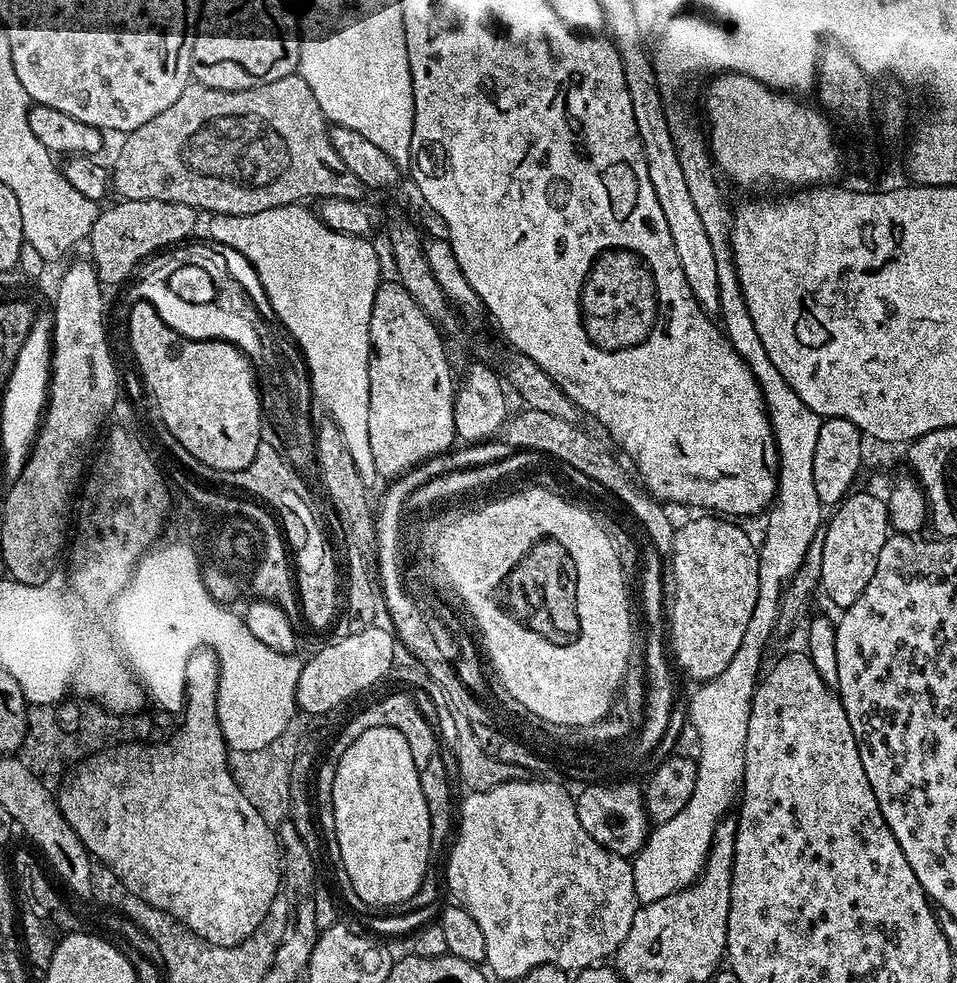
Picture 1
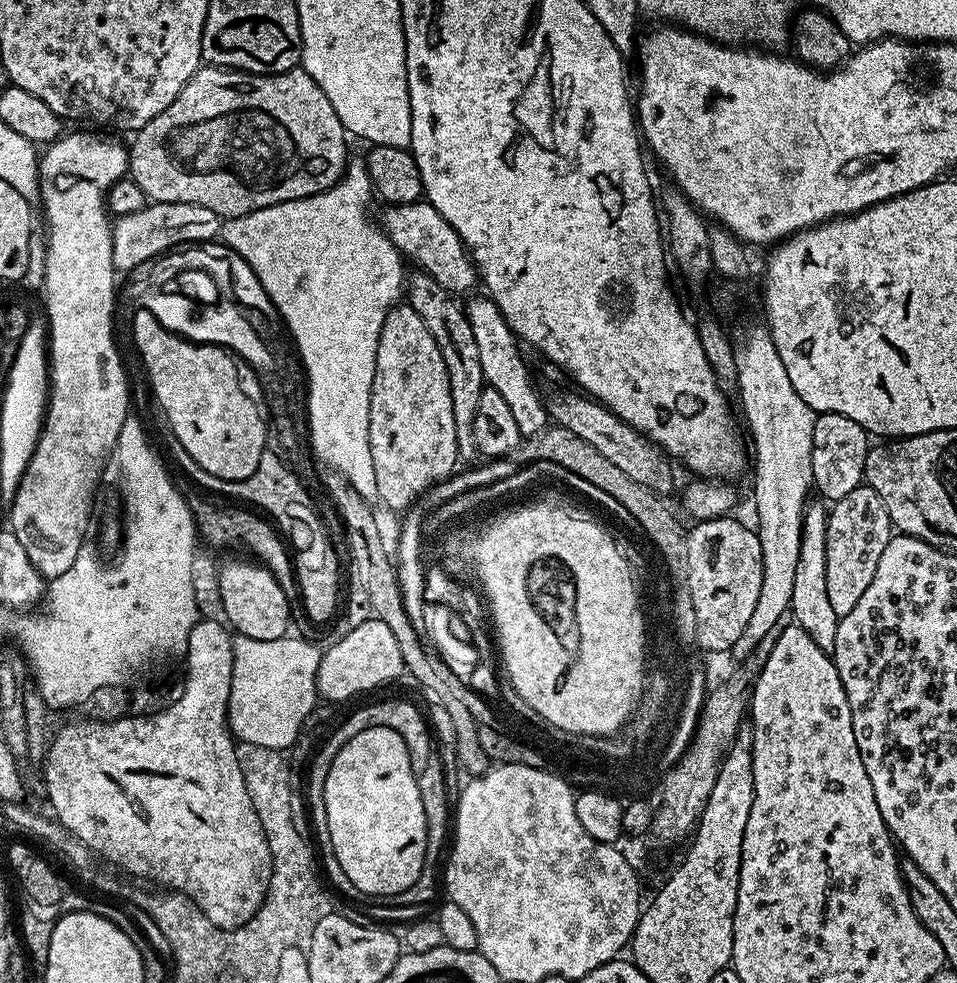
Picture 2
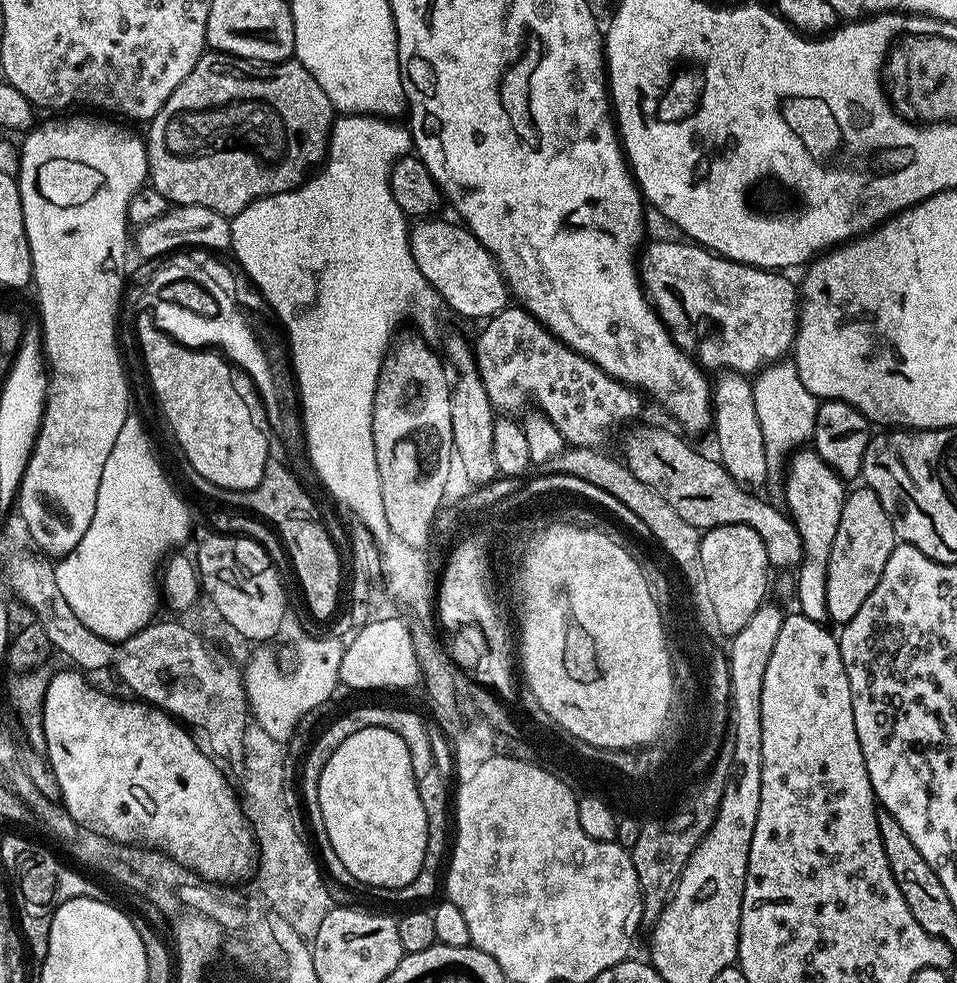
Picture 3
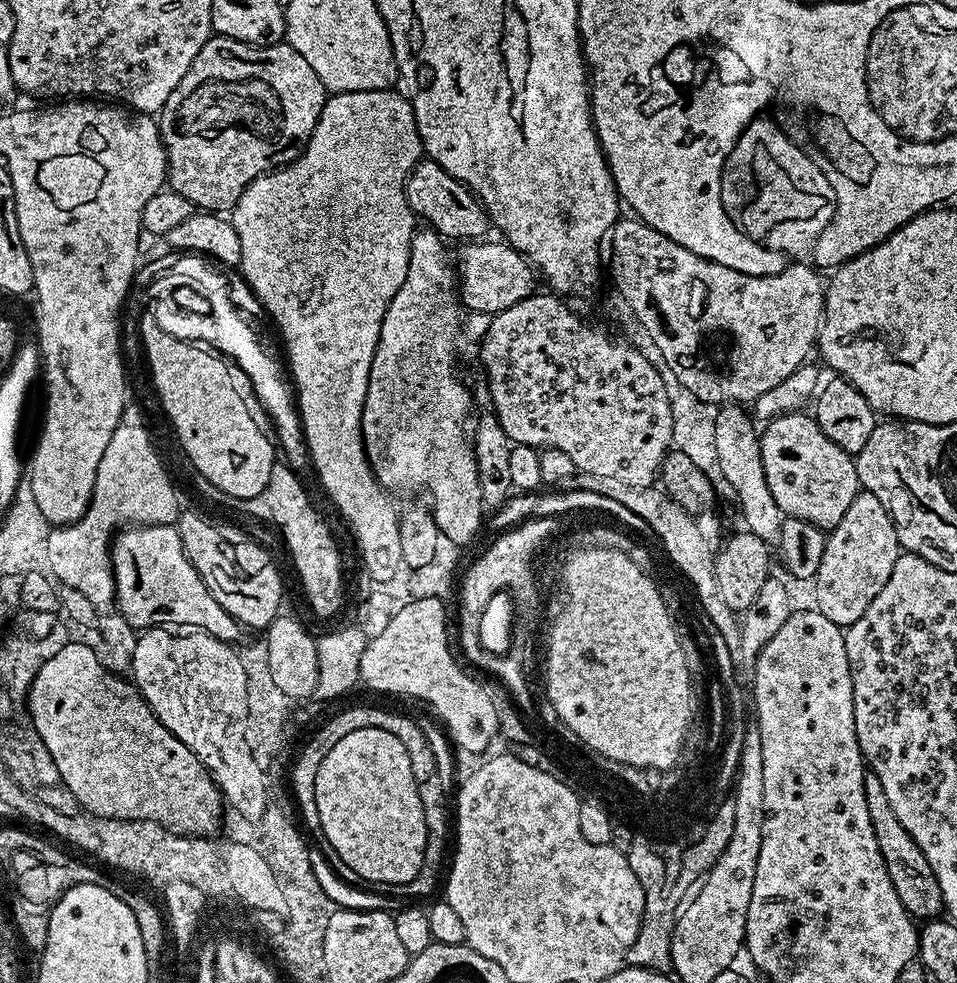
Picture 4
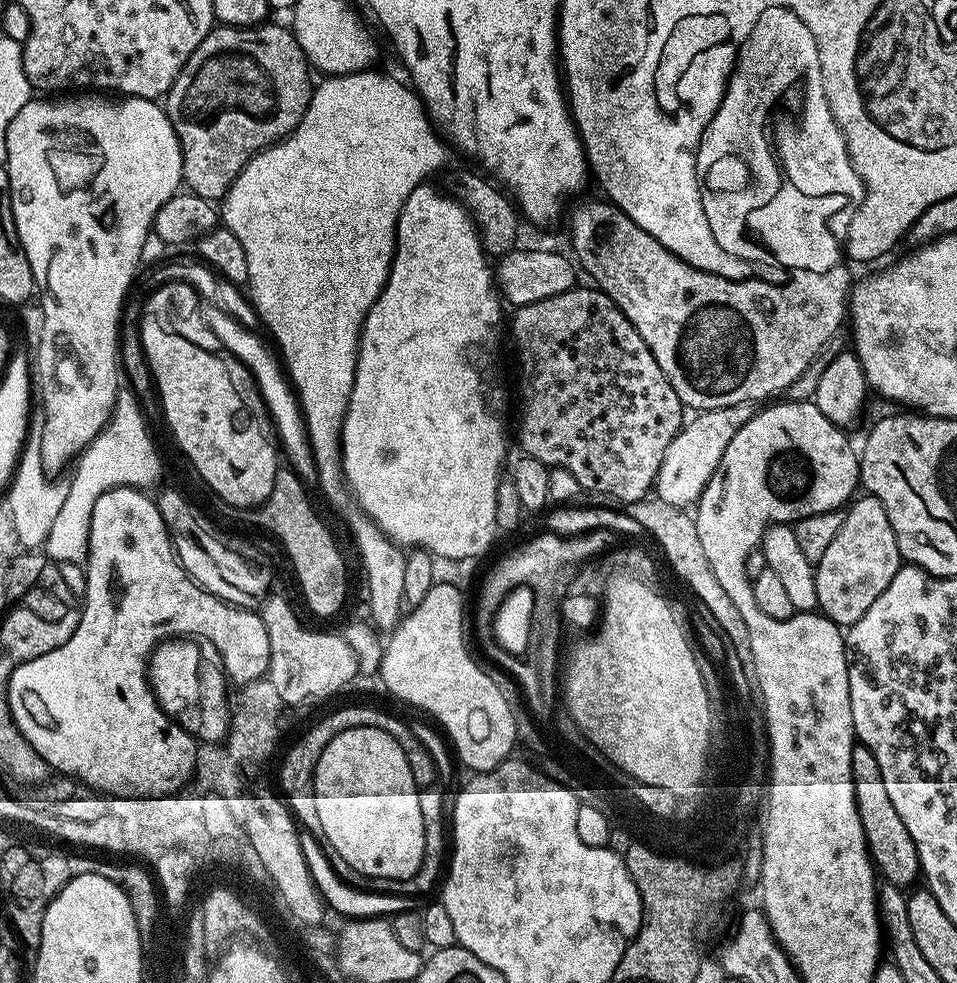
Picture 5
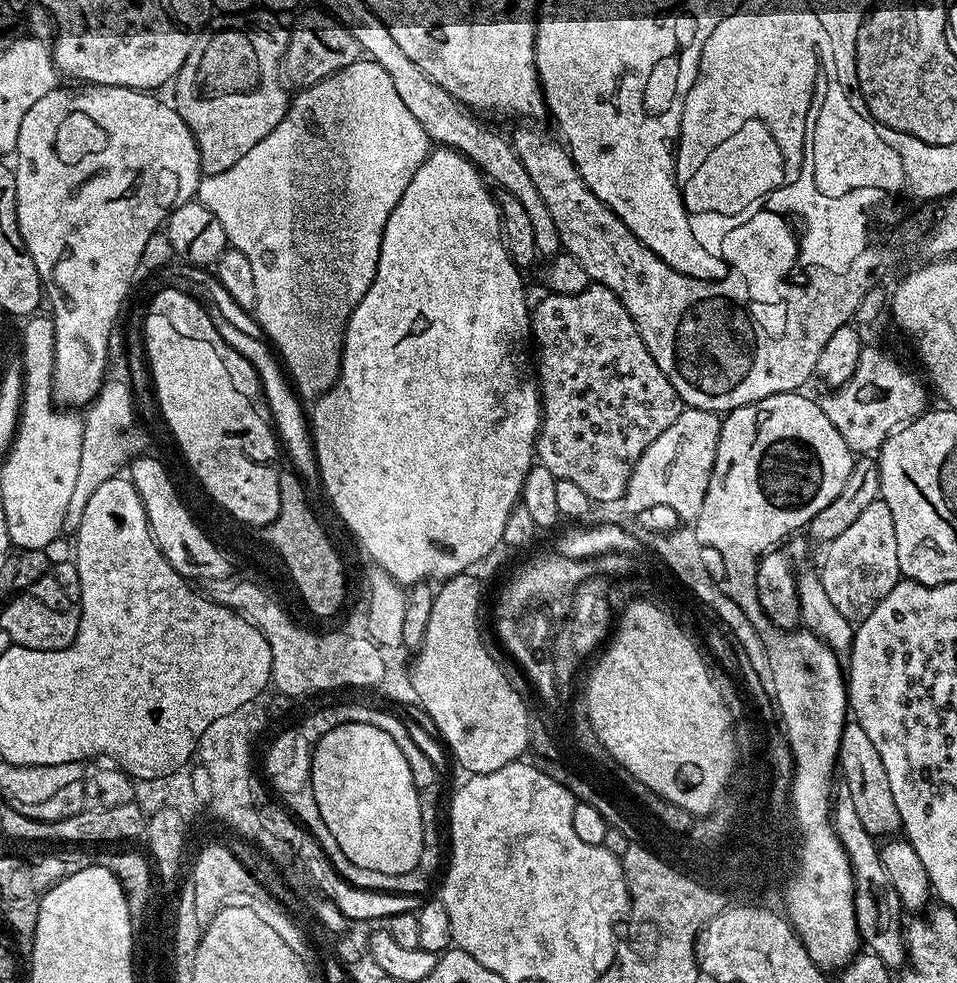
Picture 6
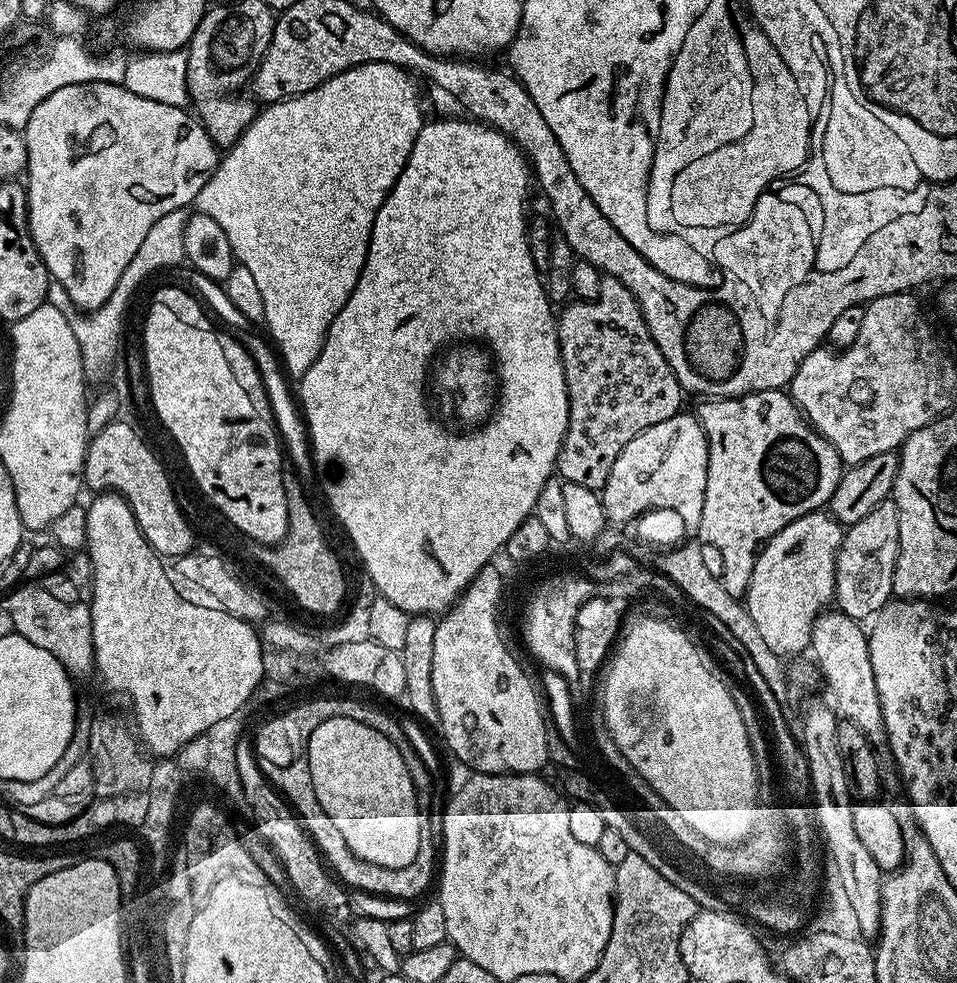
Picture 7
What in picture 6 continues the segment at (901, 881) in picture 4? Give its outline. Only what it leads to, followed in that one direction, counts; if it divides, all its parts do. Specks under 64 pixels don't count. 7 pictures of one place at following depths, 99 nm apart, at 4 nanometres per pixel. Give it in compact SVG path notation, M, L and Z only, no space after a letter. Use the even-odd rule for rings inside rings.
M855 722L845 723L840 739L840 758L838 772L844 780L842 787L850 790L854 801L854 811L870 835L877 838L892 838L901 831L902 825L898 806L894 803L894 793L890 790L890 778L886 778L886 766L882 766L882 757L874 742L866 735L866 730Z

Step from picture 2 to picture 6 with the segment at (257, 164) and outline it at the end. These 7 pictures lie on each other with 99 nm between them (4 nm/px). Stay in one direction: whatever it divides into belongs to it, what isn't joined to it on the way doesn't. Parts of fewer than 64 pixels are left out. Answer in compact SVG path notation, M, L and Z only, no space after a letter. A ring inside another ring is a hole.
M256 11L220 14L209 19L204 29L195 36L194 46L190 46L190 54L186 54L186 62L182 62L182 70L174 81L174 107L198 146L200 171L204 176L230 170L242 154L258 146L258 142L262 142L262 138L266 138L266 134L270 134L270 130L274 130L274 126L278 126L288 113L290 92L282 79L282 61L284 51L288 49L289 29L283 28L271 11Z

